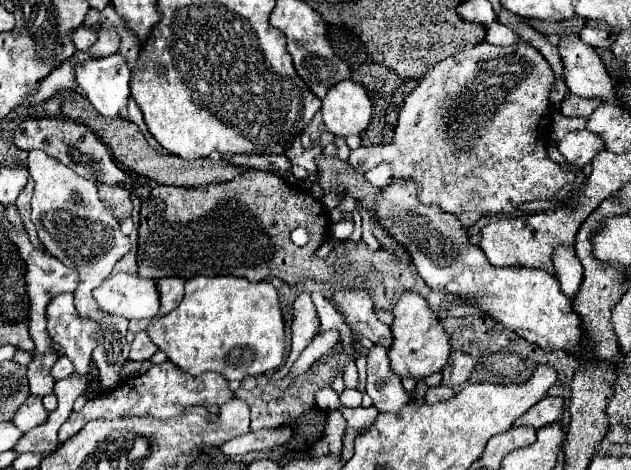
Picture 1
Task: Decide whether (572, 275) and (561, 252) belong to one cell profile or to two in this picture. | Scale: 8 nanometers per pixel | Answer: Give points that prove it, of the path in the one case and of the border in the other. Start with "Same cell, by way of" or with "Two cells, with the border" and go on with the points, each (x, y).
Same cell, by way of (566, 264)

